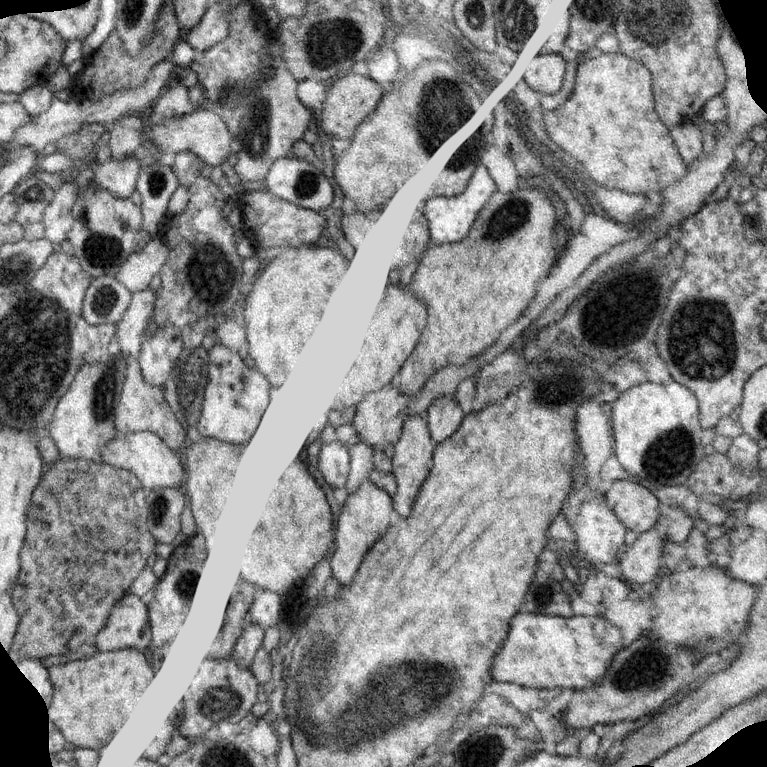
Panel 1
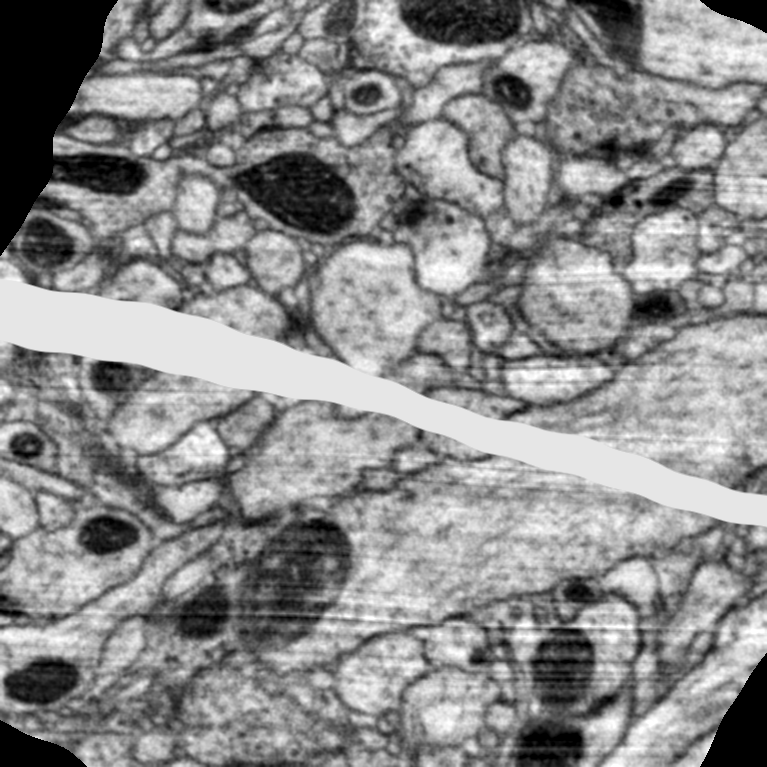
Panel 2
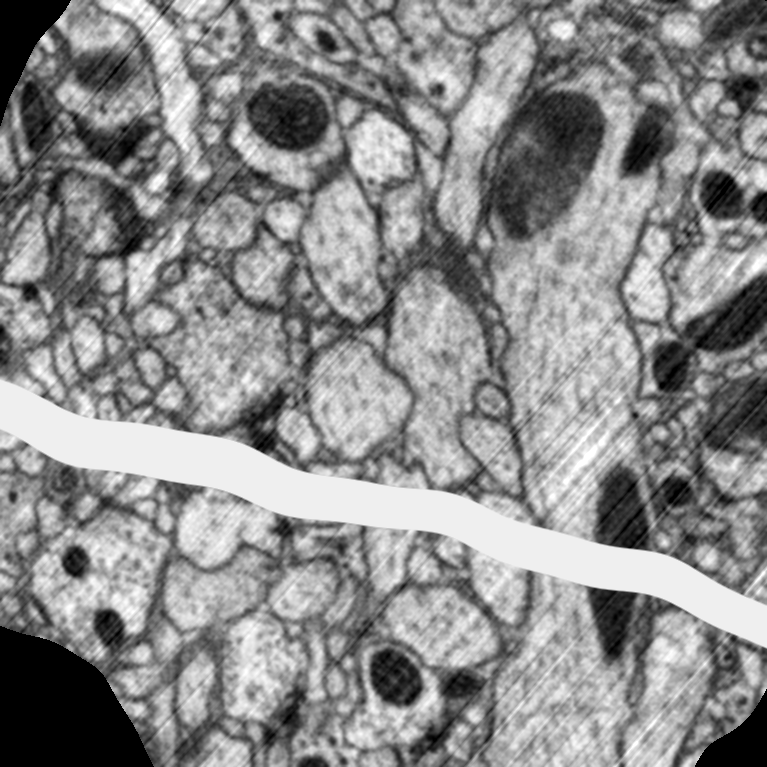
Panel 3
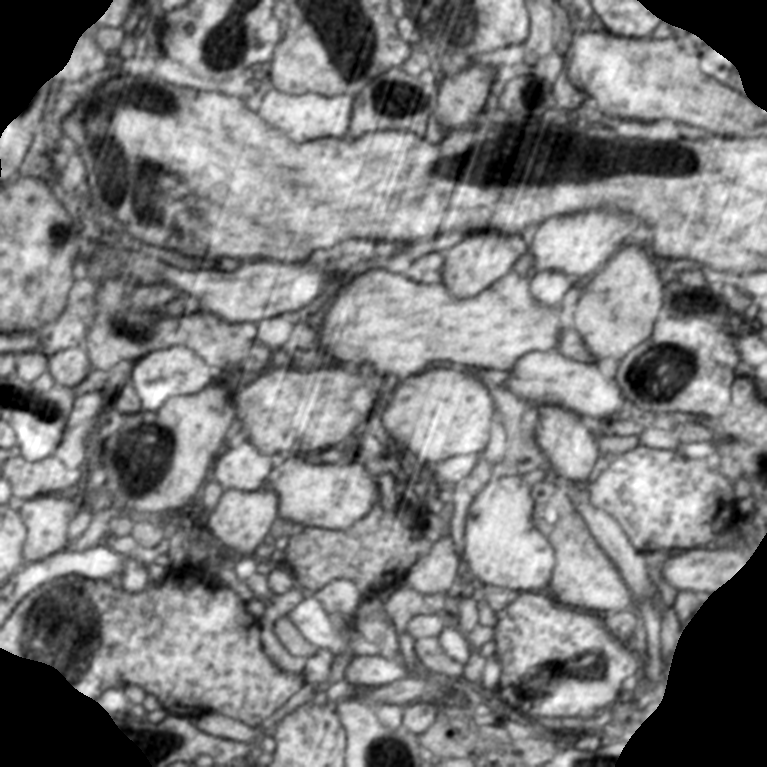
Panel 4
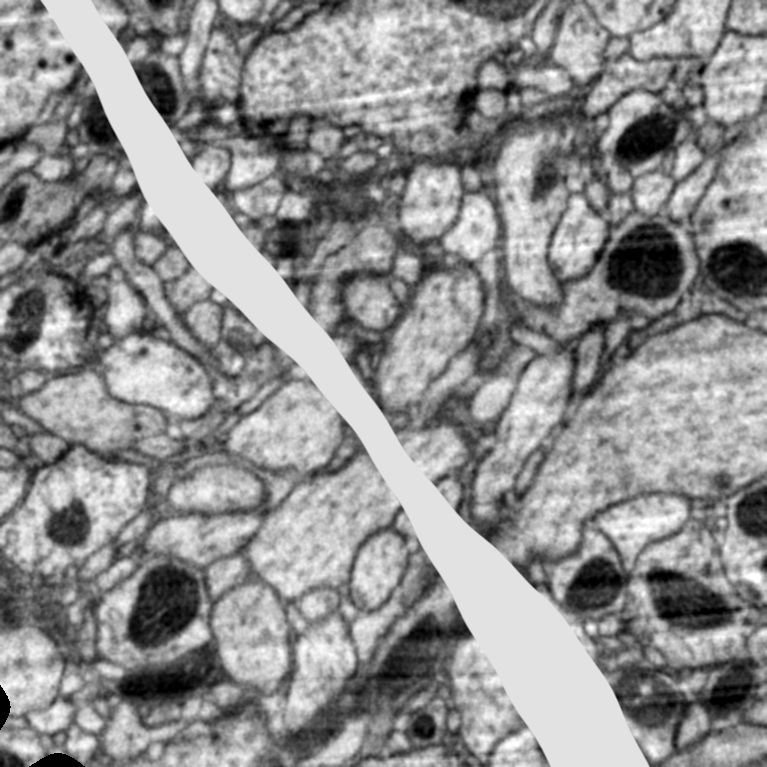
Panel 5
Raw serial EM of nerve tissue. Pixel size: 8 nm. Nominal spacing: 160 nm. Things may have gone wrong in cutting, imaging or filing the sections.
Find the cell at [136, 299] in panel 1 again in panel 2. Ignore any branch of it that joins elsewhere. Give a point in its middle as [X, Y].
[429, 104]

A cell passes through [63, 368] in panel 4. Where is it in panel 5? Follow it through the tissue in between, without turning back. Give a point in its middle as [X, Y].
[650, 192]

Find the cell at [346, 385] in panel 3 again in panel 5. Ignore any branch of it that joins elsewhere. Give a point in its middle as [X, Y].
[299, 426]

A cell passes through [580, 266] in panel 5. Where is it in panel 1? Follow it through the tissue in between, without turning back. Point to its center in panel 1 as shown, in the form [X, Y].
[450, 221]

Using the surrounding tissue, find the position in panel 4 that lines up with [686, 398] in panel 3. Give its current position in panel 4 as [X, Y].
[430, 88]

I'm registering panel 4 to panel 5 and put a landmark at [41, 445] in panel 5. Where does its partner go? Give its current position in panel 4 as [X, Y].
[658, 562]

